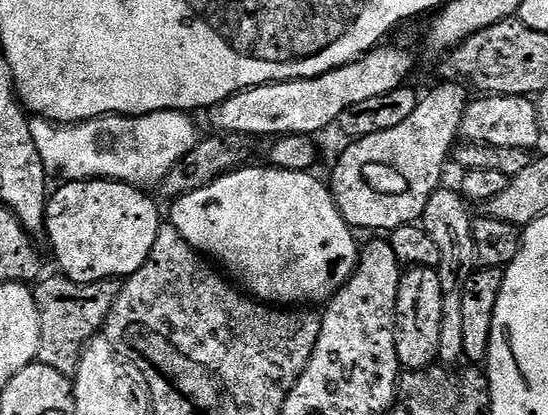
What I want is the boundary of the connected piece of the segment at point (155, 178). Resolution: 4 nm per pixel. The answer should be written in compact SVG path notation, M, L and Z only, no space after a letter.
M152 112L146 116L100 116L94 120L84 120L81 124L55 124L52 120L43 120L40 118L30 119L31 138L35 138L35 146L39 149L39 158L43 158L45 171L50 177L53 176L57 182L68 182L70 180L120 180L123 184L132 184L134 186L149 186L145 184L160 185L163 177L176 166L176 164L186 156L192 148L197 145L199 133L197 133L197 124L192 115L184 112Z

